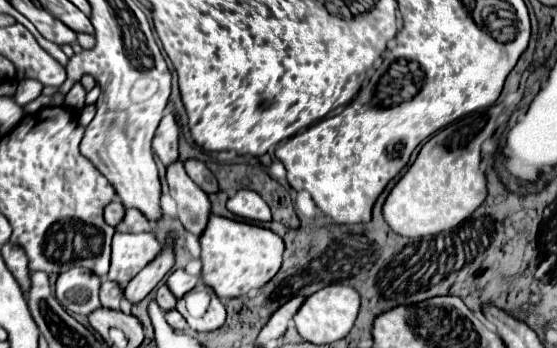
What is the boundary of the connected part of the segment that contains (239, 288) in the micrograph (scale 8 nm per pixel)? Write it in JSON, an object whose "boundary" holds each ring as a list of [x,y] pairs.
{"boundary":[[[210,214],[206,232],[202,232],[198,240],[202,260],[202,282],[210,286],[218,298],[246,296],[248,290],[262,288],[262,284],[266,284],[282,264],[282,238],[272,230],[256,224]]]}

